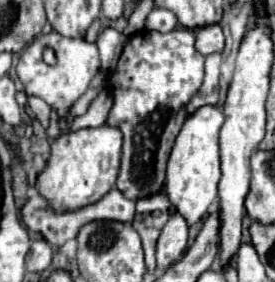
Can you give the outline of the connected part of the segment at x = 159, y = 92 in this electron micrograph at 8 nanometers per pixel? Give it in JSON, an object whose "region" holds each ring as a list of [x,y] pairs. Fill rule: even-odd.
{"region":[[[173,29],[169,33],[159,31],[141,31],[129,37],[117,69],[113,69],[107,77],[109,93],[113,97],[113,107],[107,117],[107,125],[115,125],[123,133],[123,157],[119,167],[119,177],[115,187],[131,201],[139,201],[143,197],[151,197],[155,193],[165,191],[165,167],[179,135],[185,119],[187,119],[187,103],[199,91],[203,83],[203,61],[205,57],[195,49],[195,37],[189,29]]]}

